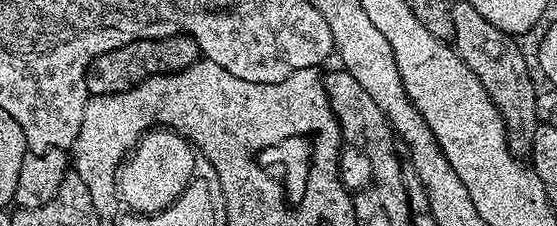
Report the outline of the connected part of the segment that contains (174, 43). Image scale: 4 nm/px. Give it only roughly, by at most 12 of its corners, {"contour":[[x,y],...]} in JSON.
{"contour":[[184,34],[127,42],[89,63],[90,96],[119,94],[200,56]]}

